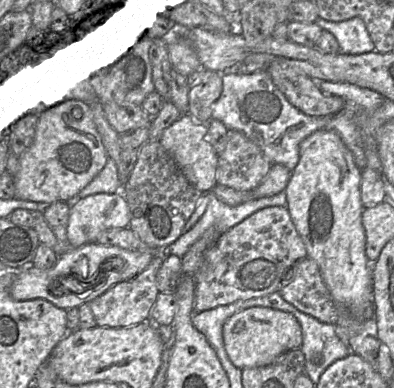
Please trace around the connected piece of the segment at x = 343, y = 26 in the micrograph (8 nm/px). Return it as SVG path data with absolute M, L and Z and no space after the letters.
M319 17L316 24L335 36L340 51L344 54L358 55L375 50L365 22L360 17L341 22L333 22Z

